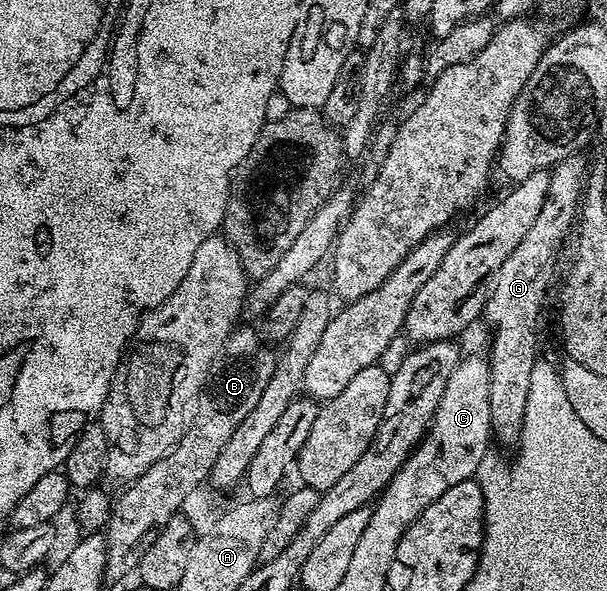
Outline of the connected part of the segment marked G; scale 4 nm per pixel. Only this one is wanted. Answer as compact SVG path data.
M585 154L570 155L564 161L557 163L550 171L548 181L548 197L544 197L544 206L536 221L532 221L532 229L524 233L524 241L508 253L504 265L500 265L488 287L486 296L485 322L490 322L494 336L490 339L490 392L488 405L492 405L492 425L490 426L493 438L498 439L504 446L513 448L518 438L522 436L524 425L524 405L528 405L528 381L532 381L532 365L539 356L538 351L538 318L542 315L542 302L546 299L546 290L554 279L554 266L558 263L558 254L566 243L566 238L571 238L572 230L576 225L576 218L580 213L580 202L584 194L584 184L588 178L588 159Z

